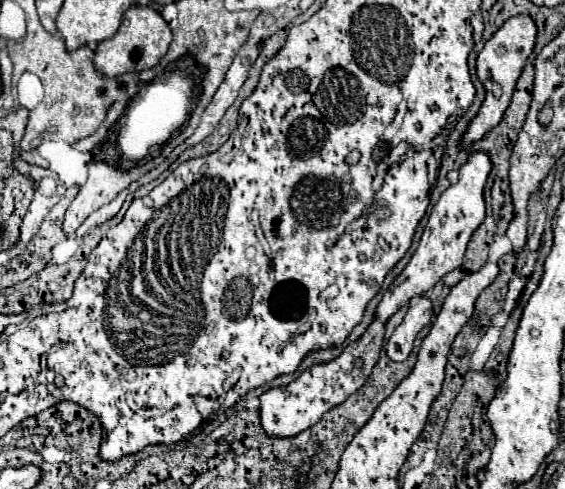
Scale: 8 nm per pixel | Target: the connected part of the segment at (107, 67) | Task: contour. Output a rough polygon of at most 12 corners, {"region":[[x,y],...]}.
{"region":[[150,6],[124,12],[98,44],[94,66],[108,78],[154,68],[172,32]]}

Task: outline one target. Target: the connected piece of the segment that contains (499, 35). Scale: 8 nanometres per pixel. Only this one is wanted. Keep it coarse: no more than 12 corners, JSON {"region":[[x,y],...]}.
{"region":[[528,14],[508,18],[478,54],[486,100],[460,146],[490,132],[534,50]]}

